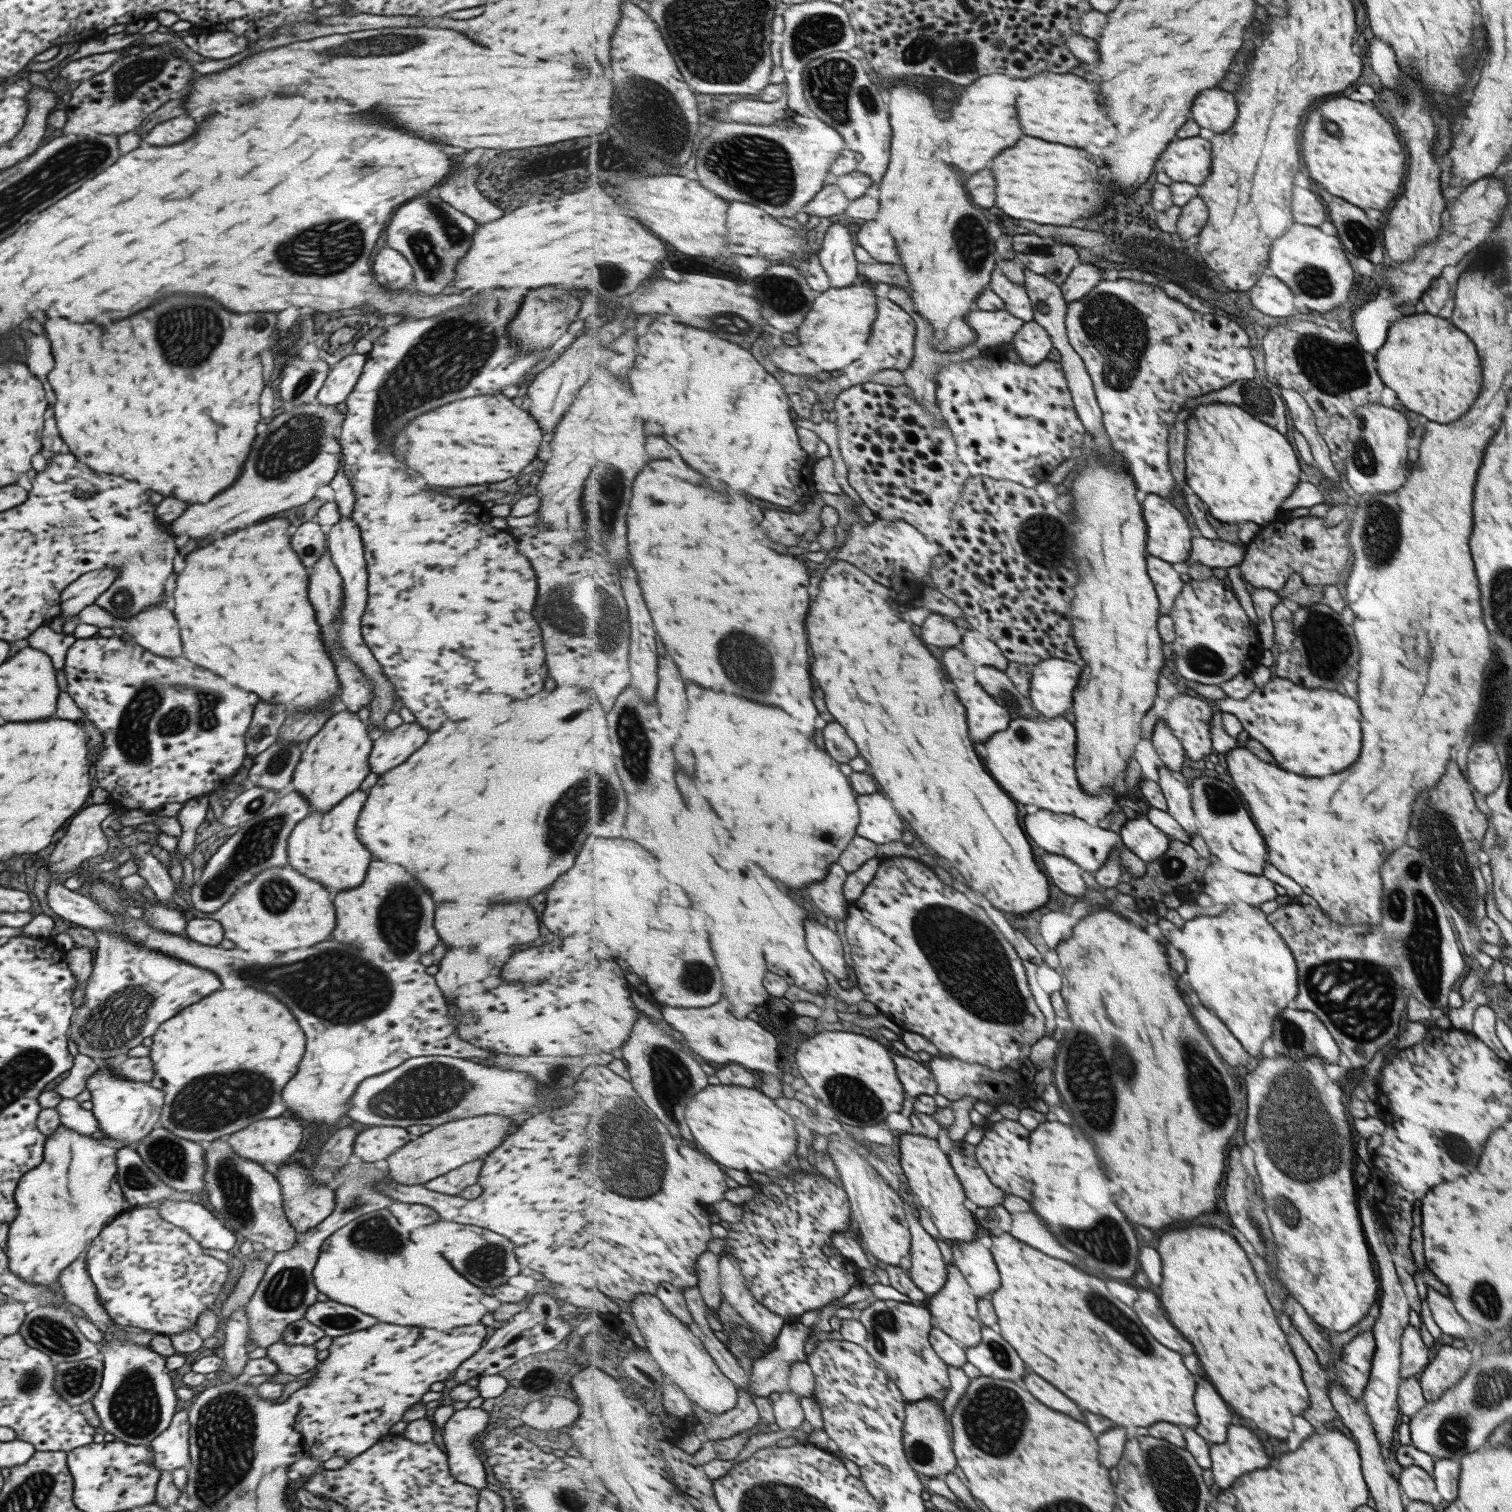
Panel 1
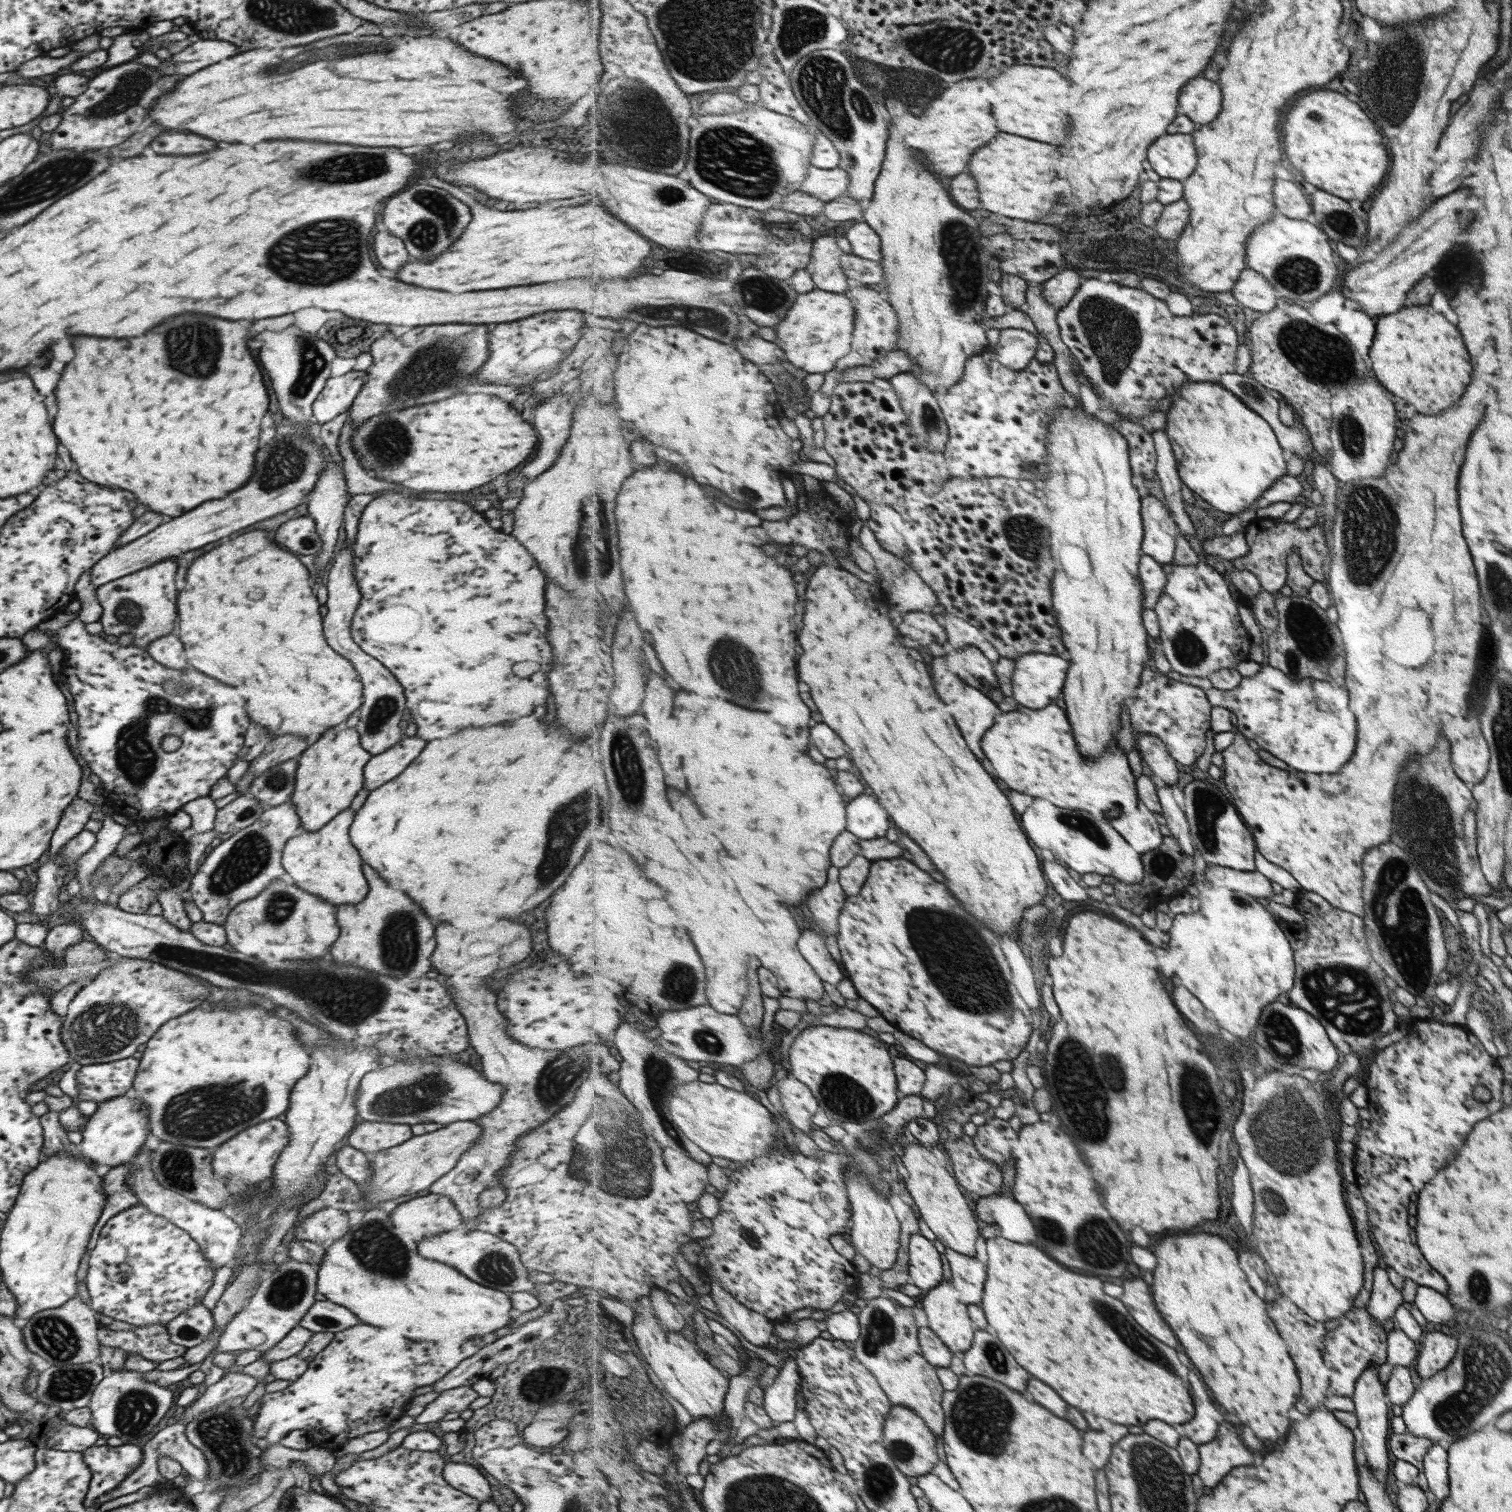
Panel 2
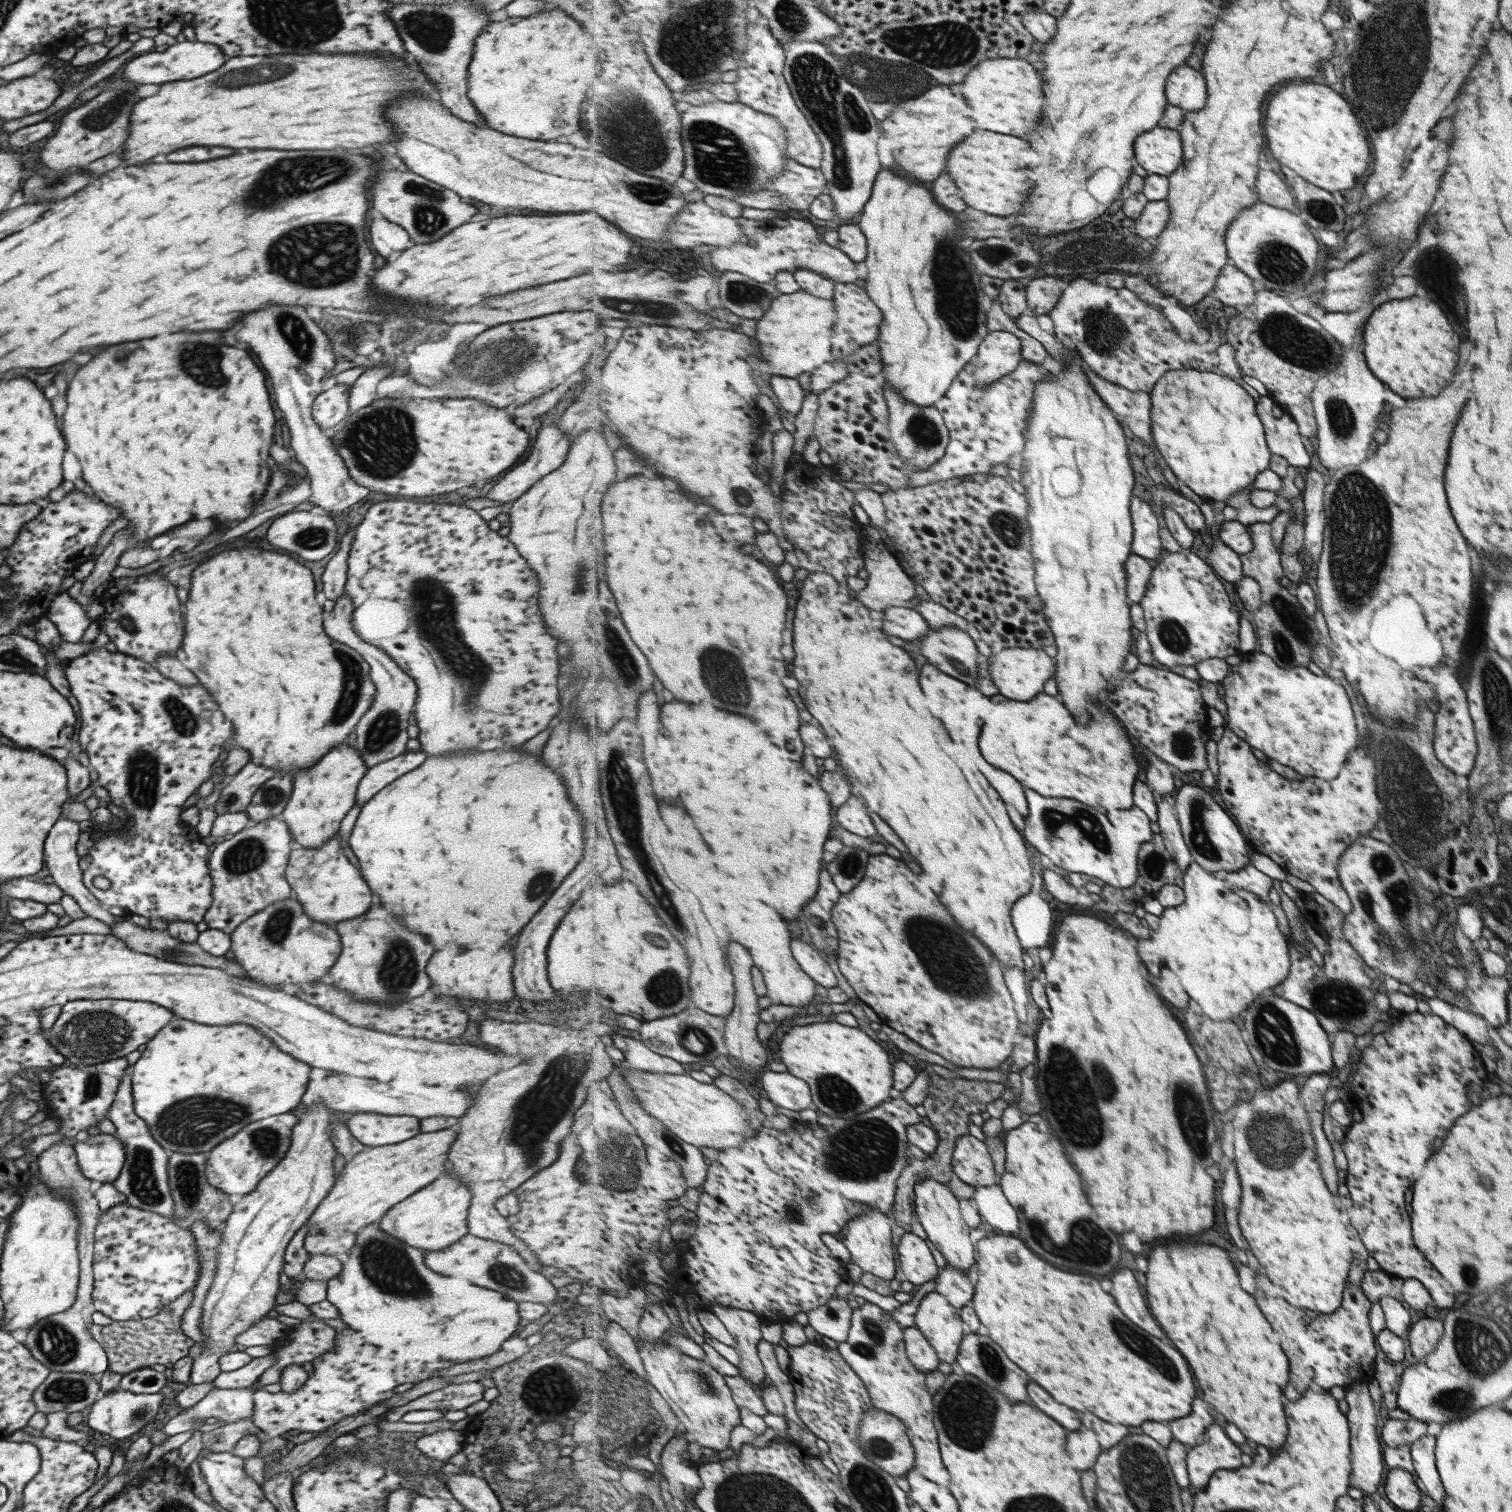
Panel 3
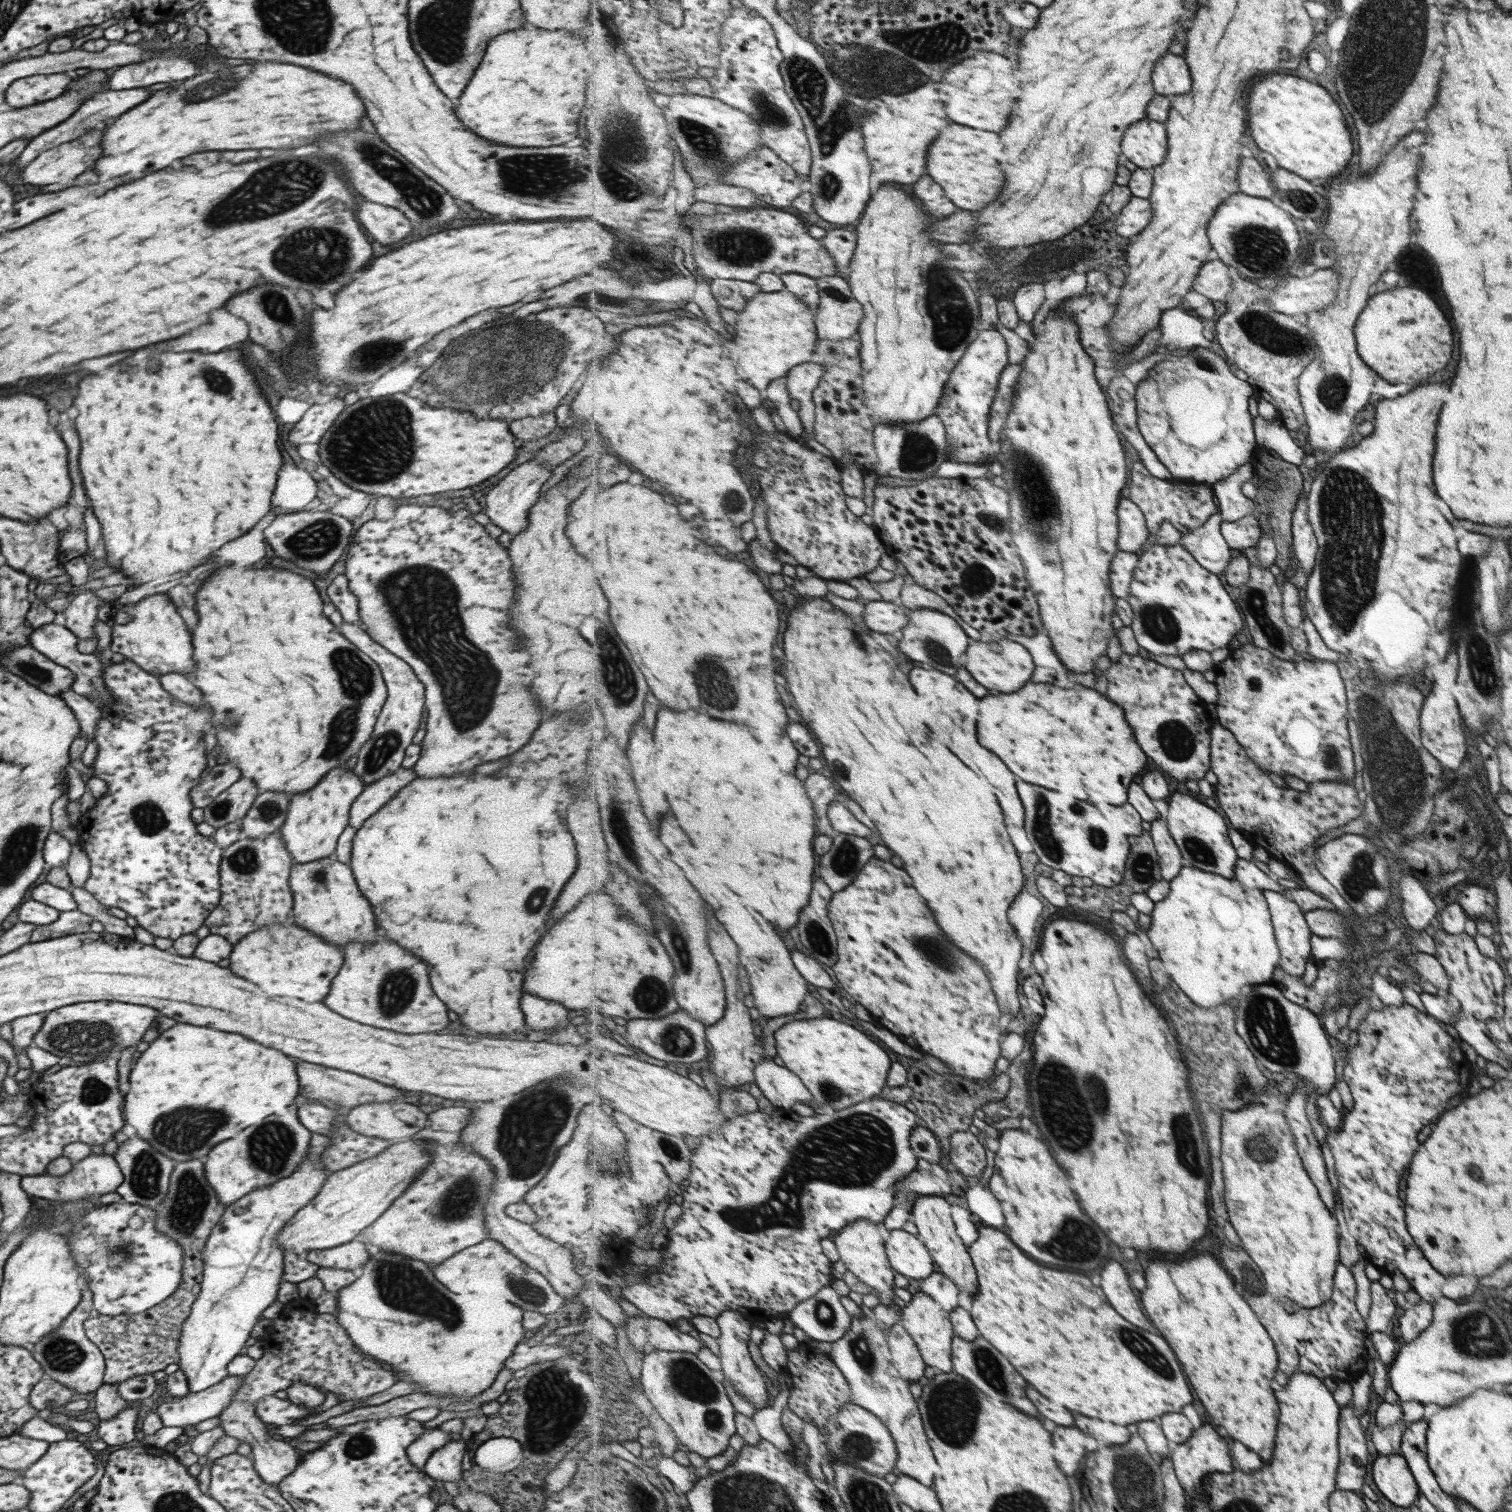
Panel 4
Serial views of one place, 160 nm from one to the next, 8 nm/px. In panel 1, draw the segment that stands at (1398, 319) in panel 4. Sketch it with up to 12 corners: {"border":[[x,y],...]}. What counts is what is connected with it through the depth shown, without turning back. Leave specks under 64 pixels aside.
{"border":[[1431,314],[1387,330],[1375,362],[1407,410],[1459,420],[1481,388],[1473,342]]}

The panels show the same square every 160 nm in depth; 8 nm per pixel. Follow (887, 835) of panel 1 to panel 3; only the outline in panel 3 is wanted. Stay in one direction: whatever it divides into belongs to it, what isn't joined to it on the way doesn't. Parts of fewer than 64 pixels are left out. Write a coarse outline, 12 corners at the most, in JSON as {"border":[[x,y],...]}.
{"border":[[852,796],[836,810],[846,831],[861,838],[877,828],[861,796]]}

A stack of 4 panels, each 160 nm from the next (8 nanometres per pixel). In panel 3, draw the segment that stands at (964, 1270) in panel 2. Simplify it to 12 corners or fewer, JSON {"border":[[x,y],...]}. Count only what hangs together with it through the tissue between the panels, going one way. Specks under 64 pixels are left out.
{"border":[[951,1263],[935,1281],[953,1306],[962,1309],[972,1302],[975,1286],[969,1274]]}

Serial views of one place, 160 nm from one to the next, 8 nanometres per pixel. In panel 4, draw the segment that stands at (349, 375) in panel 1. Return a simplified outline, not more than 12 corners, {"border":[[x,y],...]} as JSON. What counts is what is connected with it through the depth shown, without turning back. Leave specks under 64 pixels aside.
{"border":[[311,402],[288,433],[291,444],[318,444],[345,407]]}

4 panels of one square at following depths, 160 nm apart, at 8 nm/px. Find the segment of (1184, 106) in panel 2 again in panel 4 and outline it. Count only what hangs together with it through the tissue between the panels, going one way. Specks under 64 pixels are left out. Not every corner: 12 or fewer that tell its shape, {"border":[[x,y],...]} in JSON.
{"border":[[1165,56],[1153,74],[1156,92],[1189,94],[1193,77],[1185,57]]}

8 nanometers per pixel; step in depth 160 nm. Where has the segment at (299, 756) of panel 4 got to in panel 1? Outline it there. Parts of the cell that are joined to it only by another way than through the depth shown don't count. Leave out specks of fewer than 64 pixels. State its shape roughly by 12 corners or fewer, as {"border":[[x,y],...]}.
{"border":[[273,518],[189,552],[181,656],[289,712],[338,683]]}

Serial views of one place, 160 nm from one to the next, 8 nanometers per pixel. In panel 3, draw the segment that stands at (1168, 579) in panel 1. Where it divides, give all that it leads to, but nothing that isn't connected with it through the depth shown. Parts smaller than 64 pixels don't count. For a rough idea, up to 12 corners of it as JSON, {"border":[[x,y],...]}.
{"border":[[1133,553],[1128,595],[1140,604],[1152,582],[1154,564]]}

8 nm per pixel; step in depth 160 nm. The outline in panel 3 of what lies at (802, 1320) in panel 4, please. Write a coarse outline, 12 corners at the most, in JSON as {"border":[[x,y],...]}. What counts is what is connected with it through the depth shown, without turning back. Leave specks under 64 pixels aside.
{"border":[[853,1283],[837,1297],[807,1312],[809,1325],[838,1344],[847,1342],[854,1308],[847,1305]]}

